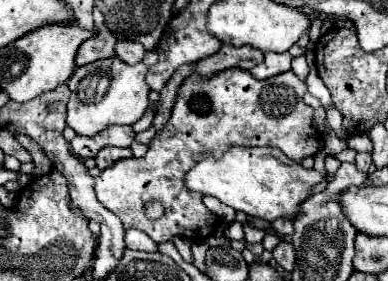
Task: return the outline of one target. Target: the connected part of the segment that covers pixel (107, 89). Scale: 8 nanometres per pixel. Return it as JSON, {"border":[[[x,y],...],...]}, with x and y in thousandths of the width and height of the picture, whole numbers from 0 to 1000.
{"border":[[[281,203],[265,217],[245,217],[245,224],[198,238],[173,295],[183,317],[183,352],[173,374],[173,445],[188,452],[204,480],[245,480],[260,459],[271,459],[276,445],[343,445],[348,431],[358,431],[363,409],[384,381],[384,324],[389,317],[374,295],[379,253],[384,253],[384,238],[369,217],[358,217],[348,231],[327,231],[307,203]]]}

